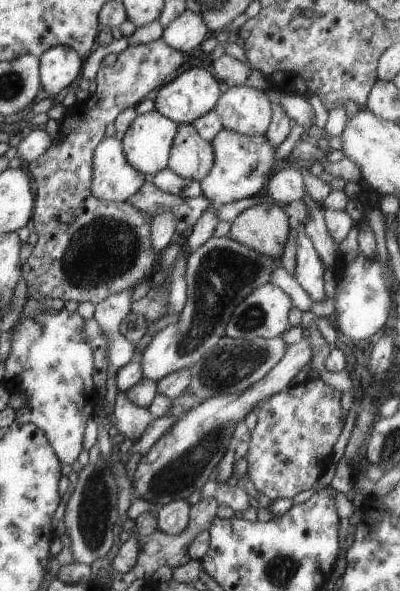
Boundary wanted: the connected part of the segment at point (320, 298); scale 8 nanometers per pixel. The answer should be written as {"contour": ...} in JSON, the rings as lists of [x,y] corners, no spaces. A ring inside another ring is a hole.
{"contour":[[[291,219],[289,228],[296,234],[294,240],[298,242],[294,277],[314,302],[324,303],[328,297],[324,292],[325,266],[320,255],[306,234],[304,222]]]}

